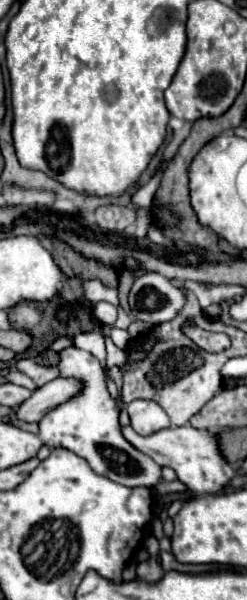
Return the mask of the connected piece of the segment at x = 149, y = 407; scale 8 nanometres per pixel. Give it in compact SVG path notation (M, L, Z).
M138 399L138 401L132 401L126 405L126 411L130 415L130 423L132 423L132 429L138 433L138 435L152 435L160 429L166 429L170 427L170 419L168 415L164 413L164 409L154 403L154 401L144 401L144 399Z

